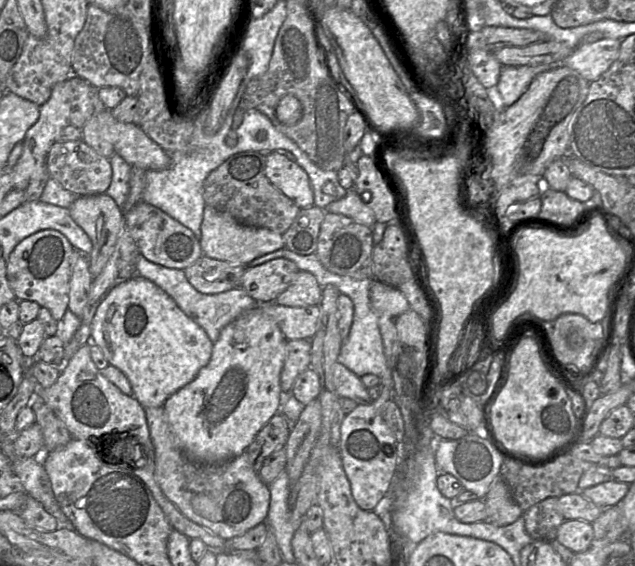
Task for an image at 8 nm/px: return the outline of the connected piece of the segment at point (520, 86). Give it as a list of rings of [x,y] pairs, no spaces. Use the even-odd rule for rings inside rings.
[[[558,65],[503,66],[496,86],[487,89],[496,112],[511,106],[541,72]]]

